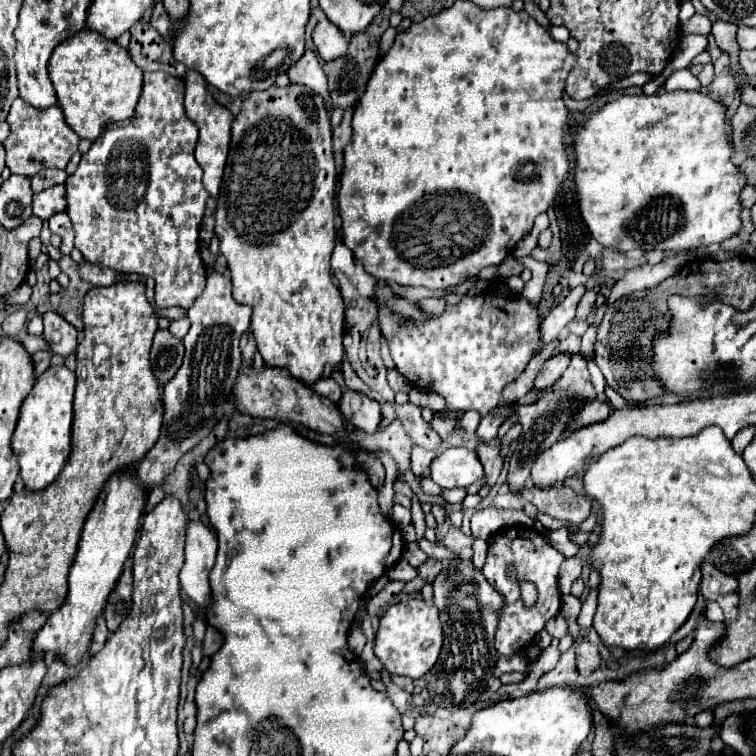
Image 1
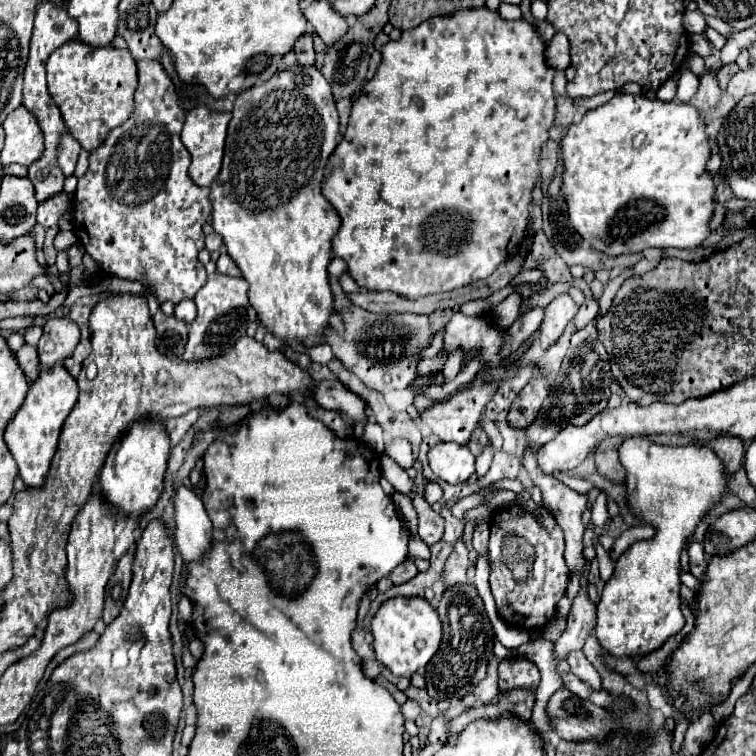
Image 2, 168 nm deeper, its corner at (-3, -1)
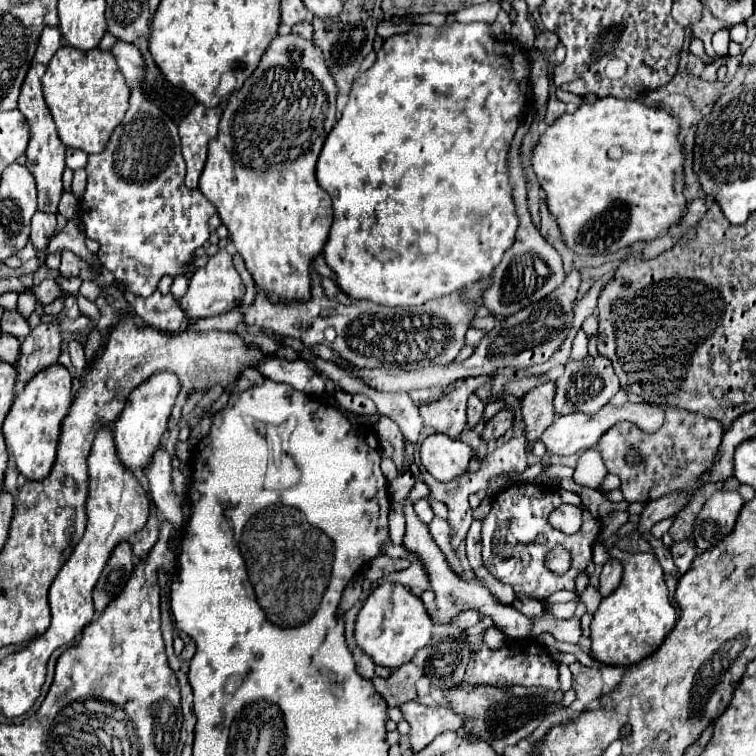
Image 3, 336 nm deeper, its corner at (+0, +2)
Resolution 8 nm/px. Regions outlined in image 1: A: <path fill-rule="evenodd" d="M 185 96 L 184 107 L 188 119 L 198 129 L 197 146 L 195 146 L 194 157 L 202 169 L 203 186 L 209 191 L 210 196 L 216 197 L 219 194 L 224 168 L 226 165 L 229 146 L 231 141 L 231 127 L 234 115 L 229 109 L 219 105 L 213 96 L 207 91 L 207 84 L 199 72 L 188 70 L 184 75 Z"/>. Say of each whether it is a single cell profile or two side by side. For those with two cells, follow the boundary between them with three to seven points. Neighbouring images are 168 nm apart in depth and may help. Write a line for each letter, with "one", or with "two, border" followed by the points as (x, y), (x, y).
A: one

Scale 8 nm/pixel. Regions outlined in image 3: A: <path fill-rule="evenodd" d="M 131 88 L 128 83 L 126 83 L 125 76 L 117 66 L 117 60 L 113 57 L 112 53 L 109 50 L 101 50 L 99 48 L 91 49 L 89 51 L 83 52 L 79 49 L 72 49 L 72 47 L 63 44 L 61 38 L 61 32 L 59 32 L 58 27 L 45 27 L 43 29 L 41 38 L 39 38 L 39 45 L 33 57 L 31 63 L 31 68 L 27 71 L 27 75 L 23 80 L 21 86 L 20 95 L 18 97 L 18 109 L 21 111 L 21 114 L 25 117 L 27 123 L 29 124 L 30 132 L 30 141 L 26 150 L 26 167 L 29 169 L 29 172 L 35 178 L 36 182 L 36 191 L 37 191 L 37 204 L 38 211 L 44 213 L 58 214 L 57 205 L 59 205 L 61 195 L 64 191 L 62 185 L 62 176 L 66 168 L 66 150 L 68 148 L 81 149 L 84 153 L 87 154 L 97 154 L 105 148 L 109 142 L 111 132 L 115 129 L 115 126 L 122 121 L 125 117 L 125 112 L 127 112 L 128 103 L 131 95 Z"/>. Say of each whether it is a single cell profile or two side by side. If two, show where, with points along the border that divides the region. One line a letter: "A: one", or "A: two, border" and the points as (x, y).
A: two, border (63, 45), (46, 64), (41, 78), (41, 91), (56, 134), (68, 147)

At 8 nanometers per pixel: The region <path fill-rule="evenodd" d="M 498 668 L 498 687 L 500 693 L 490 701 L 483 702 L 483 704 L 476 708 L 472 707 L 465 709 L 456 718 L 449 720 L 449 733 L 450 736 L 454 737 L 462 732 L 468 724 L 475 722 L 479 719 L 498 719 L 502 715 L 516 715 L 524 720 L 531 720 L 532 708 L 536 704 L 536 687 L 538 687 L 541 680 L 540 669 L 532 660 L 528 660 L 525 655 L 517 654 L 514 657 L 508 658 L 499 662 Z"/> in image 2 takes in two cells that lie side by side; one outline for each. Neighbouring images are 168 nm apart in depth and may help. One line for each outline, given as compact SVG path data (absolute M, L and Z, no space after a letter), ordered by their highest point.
M517 654L499 663L497 672L500 691L510 691L520 687L531 689L538 687L541 680L540 669L525 655Z
M513 688L500 693L490 701L476 708L465 709L456 718L449 720L449 733L454 737L462 732L468 724L479 719L498 719L502 715L516 715L524 720L531 720L532 708L536 704L536 689Z

